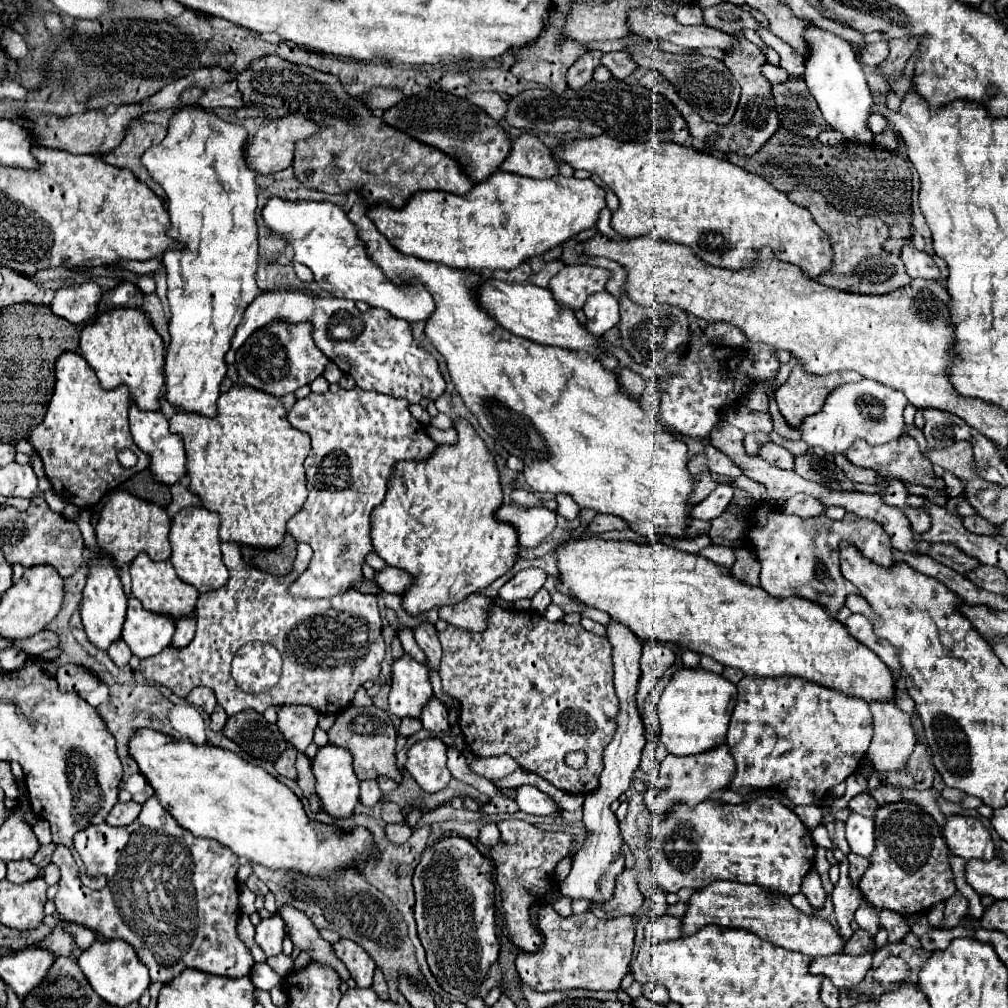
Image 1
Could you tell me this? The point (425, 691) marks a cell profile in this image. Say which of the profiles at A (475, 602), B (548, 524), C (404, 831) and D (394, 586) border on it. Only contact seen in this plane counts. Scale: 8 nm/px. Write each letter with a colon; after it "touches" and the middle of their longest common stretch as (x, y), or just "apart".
A: apart
B: apart
C: apart
D: apart

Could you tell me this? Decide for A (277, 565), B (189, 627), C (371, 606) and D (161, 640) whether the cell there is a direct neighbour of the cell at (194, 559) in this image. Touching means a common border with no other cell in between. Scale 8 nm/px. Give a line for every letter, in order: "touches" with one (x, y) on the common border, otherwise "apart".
A: apart
B: apart
C: touches (227, 570)
D: apart

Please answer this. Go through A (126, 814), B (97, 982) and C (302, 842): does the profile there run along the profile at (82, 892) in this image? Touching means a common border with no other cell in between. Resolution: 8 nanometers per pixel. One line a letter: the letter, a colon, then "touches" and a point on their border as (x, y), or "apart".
A: touches (125, 825)
B: touches (135, 952)
C: touches (192, 832)

